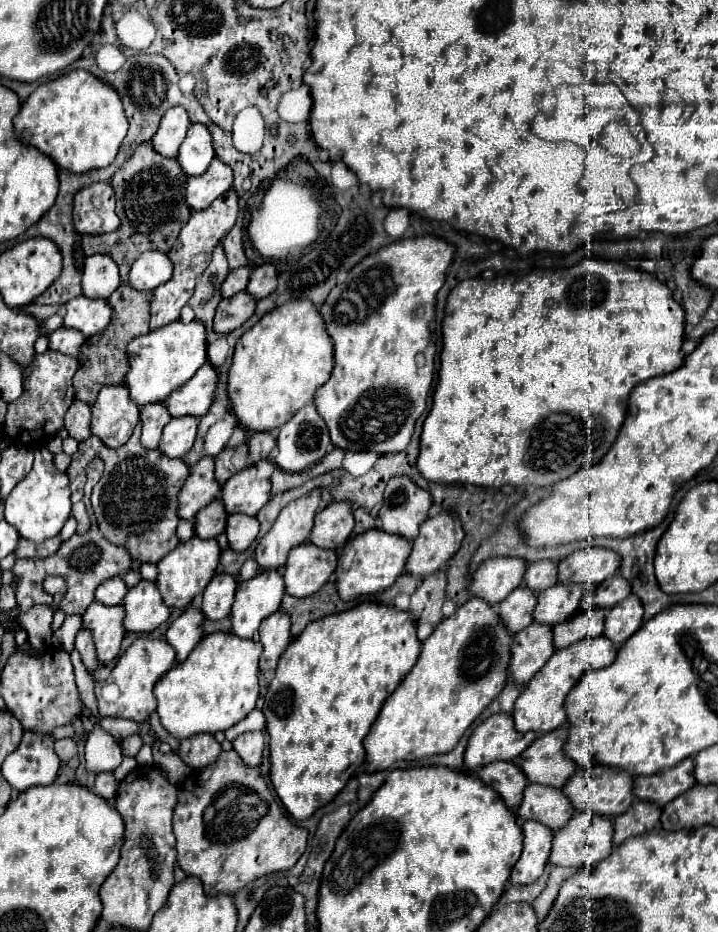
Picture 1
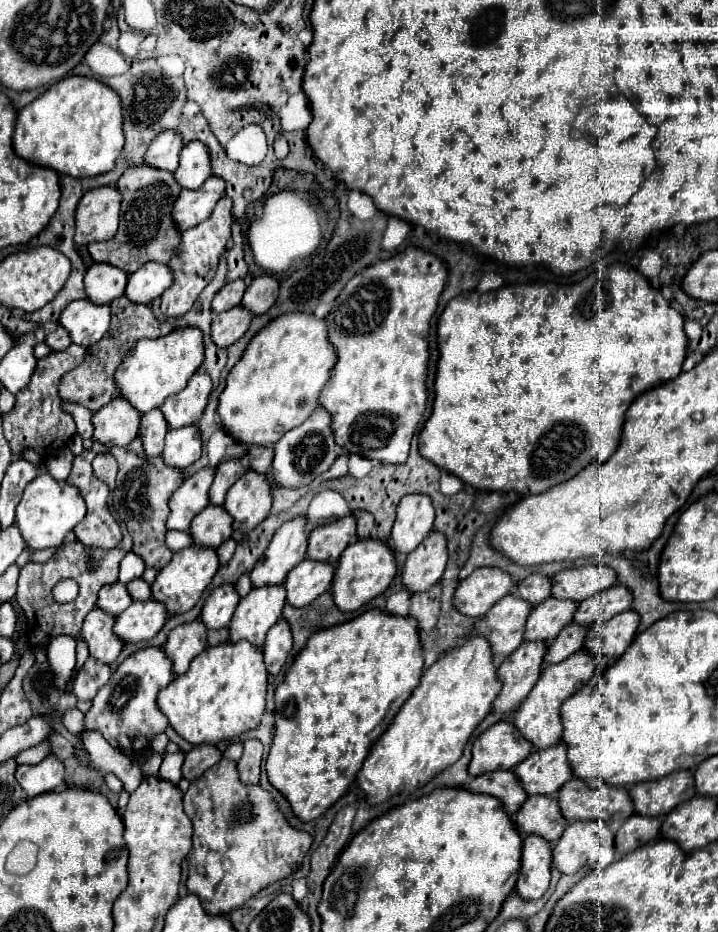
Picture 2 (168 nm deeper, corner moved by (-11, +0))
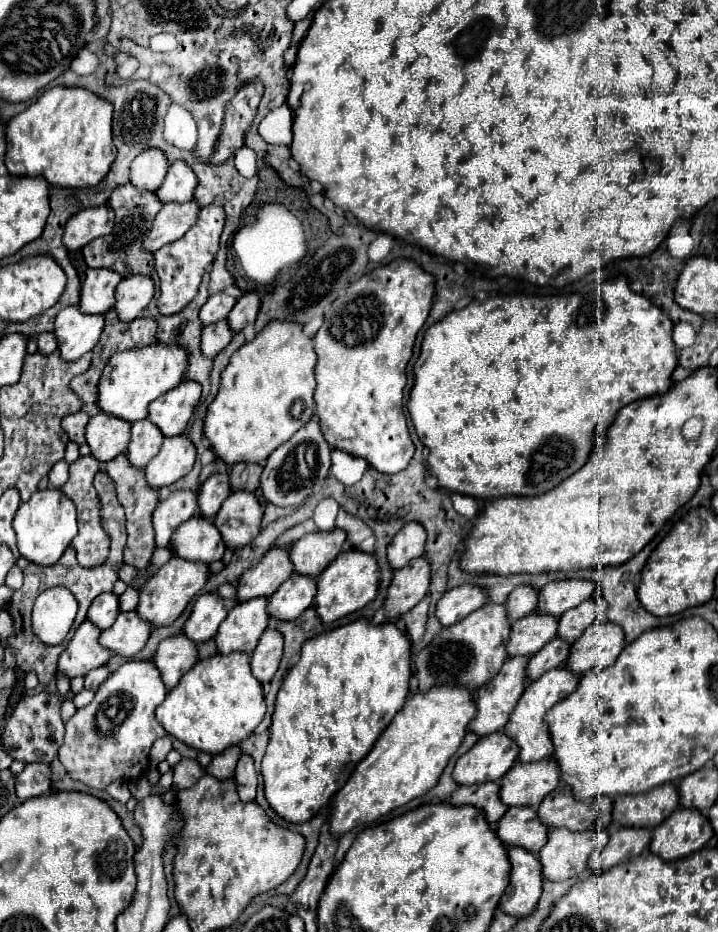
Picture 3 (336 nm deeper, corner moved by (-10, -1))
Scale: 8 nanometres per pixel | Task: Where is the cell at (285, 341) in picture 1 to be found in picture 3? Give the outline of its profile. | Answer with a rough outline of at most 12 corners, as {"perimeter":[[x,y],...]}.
{"perimeter":[[269,322],[223,370],[203,432],[265,464],[315,410],[313,338]]}

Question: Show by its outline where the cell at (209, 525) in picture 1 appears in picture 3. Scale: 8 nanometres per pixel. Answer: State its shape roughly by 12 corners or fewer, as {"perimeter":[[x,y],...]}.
{"perimeter":[[203,516],[183,522],[171,548],[185,560],[221,560],[223,538]]}

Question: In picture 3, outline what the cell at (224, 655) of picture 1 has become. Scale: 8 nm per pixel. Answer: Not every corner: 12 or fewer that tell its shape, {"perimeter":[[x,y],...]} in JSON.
{"perimeter":[[249,656],[199,660],[157,706],[195,750],[219,754],[263,720]]}

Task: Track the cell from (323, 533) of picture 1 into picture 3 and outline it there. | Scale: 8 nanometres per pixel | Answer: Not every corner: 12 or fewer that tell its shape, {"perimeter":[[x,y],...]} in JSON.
{"perimeter":[[339,528],[305,534],[291,546],[295,572],[317,578],[339,556]]}

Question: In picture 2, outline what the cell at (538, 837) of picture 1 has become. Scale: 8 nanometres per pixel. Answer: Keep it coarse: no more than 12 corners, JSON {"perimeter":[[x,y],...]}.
{"perimeter":[[540,837],[522,843],[516,893],[540,899],[550,883],[552,849]]}

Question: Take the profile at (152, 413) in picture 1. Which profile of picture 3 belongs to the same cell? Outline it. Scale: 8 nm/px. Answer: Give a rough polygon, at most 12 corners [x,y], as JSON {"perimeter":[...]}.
{"perimeter":[[149,420],[131,424],[129,462],[143,468],[163,434]]}

